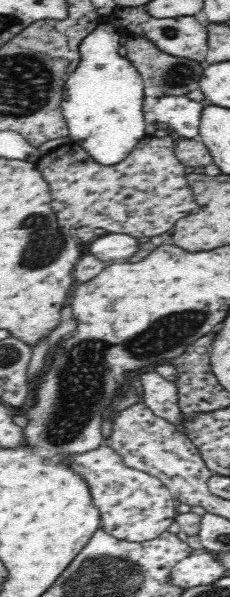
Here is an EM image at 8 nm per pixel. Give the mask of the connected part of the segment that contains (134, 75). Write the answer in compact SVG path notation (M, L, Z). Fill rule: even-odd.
M101 22L79 45L79 62L65 83L61 108L68 124L71 141L78 142L96 162L102 165L114 165L122 161L134 149L134 146L146 136L144 120L144 80L138 68L118 52L123 36L110 23Z

